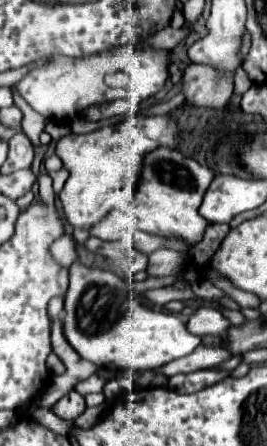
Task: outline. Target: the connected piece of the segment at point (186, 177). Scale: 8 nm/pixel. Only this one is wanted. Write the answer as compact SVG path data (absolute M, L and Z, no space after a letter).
M165 147L155 149L155 153L147 155L145 159L145 191L137 191L137 197L151 201L151 205L135 205L137 227L151 235L173 237L187 245L197 245L203 239L207 227L207 221L199 215L197 209L213 177L215 173L209 167L199 165L195 159L185 157L179 151Z

